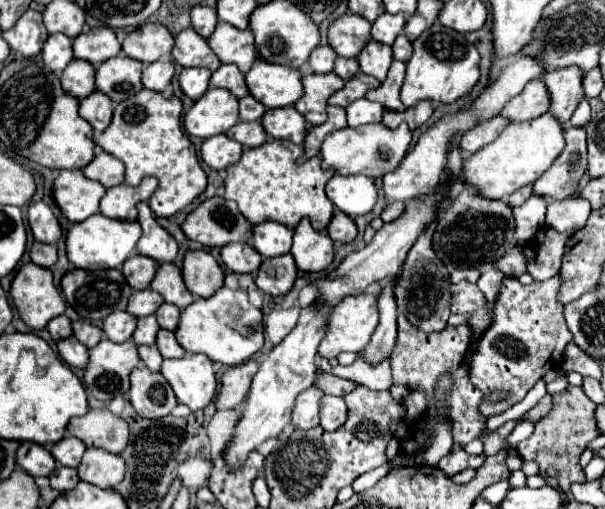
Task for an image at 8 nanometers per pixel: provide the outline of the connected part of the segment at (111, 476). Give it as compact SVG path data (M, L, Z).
M86 449L78 475L86 483L110 489L124 479L124 459L106 449Z

